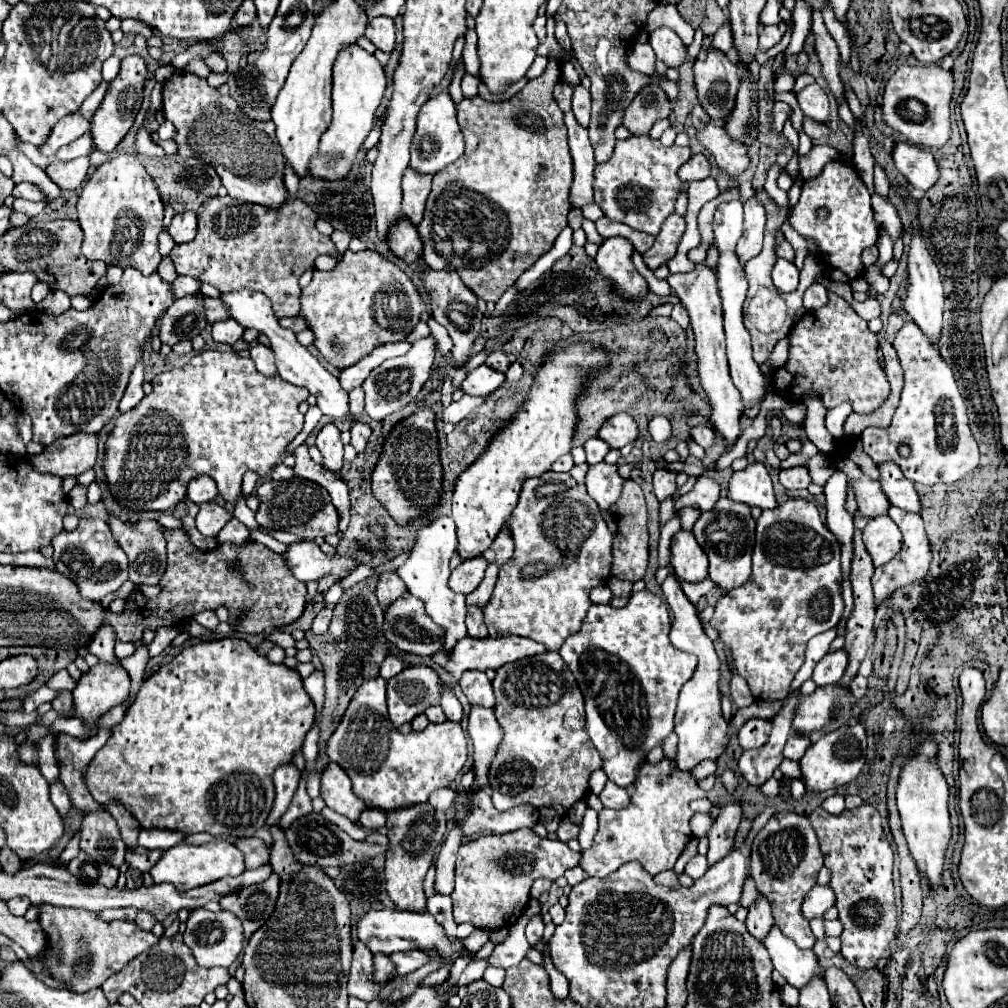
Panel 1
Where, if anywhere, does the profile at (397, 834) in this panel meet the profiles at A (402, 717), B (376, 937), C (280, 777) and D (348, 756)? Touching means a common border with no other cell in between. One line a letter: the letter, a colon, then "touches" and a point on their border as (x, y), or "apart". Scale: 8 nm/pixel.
A: apart
B: touches (411, 910)
C: apart
D: touches (405, 806)

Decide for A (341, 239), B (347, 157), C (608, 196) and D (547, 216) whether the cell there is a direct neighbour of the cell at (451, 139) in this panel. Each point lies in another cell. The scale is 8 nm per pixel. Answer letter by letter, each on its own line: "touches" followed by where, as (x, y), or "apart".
A: apart
B: apart
C: apart
D: touches (463, 139)

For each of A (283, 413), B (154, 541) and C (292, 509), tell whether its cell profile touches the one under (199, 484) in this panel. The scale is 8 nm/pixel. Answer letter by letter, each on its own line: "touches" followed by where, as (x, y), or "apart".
A: touches (199, 476)
B: apart
C: apart

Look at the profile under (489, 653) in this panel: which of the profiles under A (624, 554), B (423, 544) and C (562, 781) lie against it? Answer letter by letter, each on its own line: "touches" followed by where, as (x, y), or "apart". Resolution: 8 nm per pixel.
A: apart
B: touches (454, 646)
C: touches (520, 659)

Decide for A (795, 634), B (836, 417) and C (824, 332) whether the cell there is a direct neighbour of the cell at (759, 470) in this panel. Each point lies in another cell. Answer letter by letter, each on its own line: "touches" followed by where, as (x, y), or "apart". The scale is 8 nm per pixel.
A: touches (770, 508)
B: apart
C: apart

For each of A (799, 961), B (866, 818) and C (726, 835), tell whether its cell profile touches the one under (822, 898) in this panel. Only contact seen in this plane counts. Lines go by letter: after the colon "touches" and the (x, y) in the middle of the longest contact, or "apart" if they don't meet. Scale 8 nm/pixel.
A: apart
B: touches (834, 892)
C: apart

